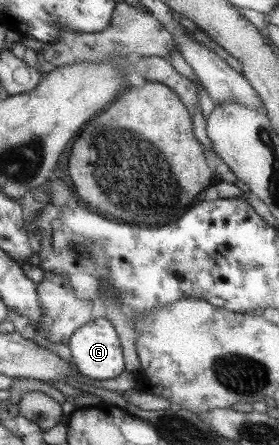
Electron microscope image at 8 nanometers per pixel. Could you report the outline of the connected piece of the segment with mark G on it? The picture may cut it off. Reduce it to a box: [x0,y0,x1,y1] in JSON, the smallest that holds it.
[65,318,124,380]

